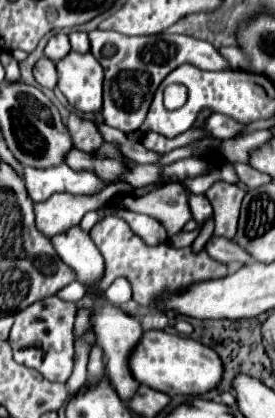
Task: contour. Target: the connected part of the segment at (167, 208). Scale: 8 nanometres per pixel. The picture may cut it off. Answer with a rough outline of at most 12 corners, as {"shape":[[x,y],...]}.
{"shape":[[181,182],[113,206],[155,218],[169,238],[193,218]]}

